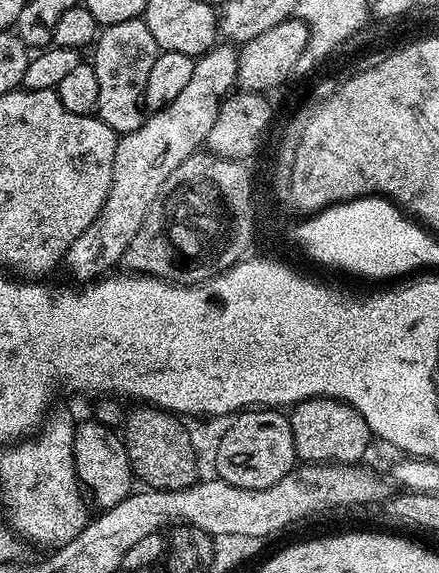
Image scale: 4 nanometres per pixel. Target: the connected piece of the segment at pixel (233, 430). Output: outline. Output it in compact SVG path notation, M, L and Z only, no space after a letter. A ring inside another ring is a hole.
M247 409L229 420L214 451L217 478L240 489L259 491L276 485L296 467L294 438L289 418L278 409Z

